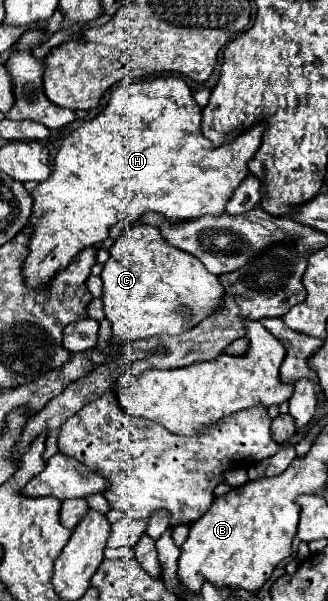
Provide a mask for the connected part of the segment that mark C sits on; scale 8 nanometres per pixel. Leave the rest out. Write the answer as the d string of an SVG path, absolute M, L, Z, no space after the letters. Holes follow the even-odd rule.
M153 225L126 227L110 249L98 249L96 261L104 264L104 313L112 323L112 333L118 343L132 343L162 333L178 335L192 323L198 323L198 319L214 313L222 303L222 285L218 277L194 255L166 243L160 230ZM182 307L192 311L192 319L182 317Z

